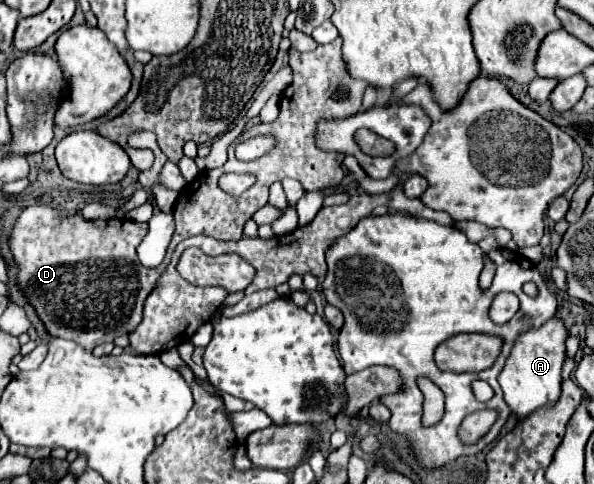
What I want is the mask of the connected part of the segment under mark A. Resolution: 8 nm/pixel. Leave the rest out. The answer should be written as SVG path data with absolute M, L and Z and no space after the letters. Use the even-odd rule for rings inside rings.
M552 318L548 320L548 324L532 328L518 336L512 354L506 360L502 374L498 376L504 390L504 400L510 406L512 414L518 418L518 424L538 408L554 406L558 402L560 382L562 382L562 362L566 354L566 344L564 344L566 338L568 332L564 328L564 322L558 318Z

